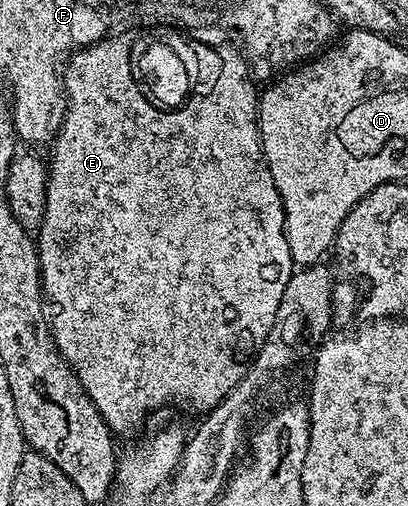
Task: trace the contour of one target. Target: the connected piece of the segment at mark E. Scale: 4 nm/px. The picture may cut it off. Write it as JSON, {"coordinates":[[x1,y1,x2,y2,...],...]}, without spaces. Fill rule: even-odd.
{"coordinates":[[114,36,71,53,64,66,64,112,62,124,52,138,54,150,48,156,46,206,42,225,36,231,36,244,45,300,58,308,52,313,54,346,70,364,76,379,80,379,92,403,96,403,96,411,100,411,110,432,121,435,136,432,149,413,166,404,197,415,205,415,216,408,244,378,255,353,272,331,285,287,296,266,288,251,282,200,262,158,262,140,258,137,260,93,254,90,255,82,248,72,247,62,221,57,206,45,186,45,182,57,177,57,173,47,166,45,146,53,154,73,138,73,141,59,134,57,124,38]]}

